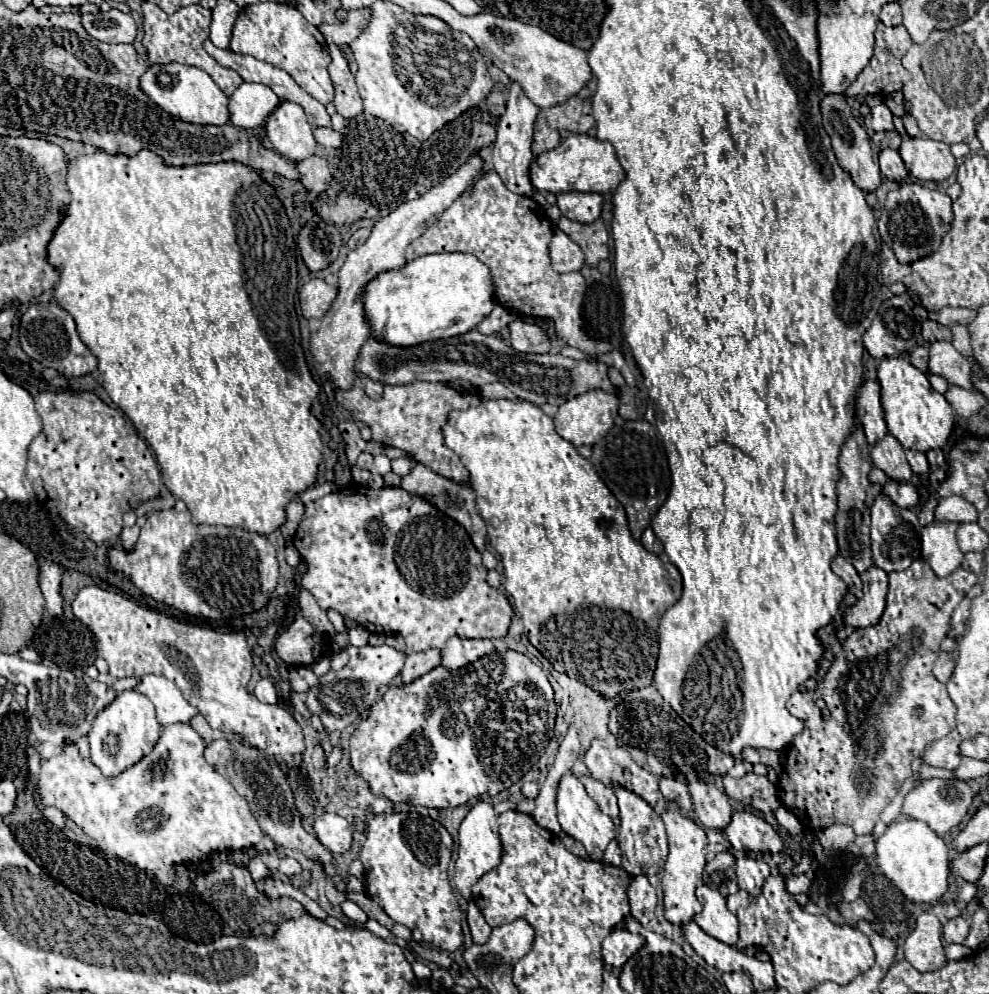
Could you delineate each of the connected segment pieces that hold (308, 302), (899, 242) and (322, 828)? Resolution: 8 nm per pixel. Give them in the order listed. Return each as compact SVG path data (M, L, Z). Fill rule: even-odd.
M323 279L307 281L299 293L299 305L303 317L321 319L329 311L335 295L337 295L337 287L327 285Z
M903 183L899 185L899 189L887 195L877 227L879 235L883 237L885 243L889 243L895 257L901 263L913 263L933 253L941 245L941 239L949 231L951 221L953 221L951 199L945 193L939 193L937 189L931 191L919 183Z
M323 813L321 817L317 817L313 821L313 829L317 839L321 841L321 845L325 845L325 849L329 849L331 853L339 855L349 851L351 847L351 825L335 815L335 813Z

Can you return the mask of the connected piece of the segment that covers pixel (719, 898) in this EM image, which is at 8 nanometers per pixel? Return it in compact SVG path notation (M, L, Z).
M705 883L697 887L697 899L703 905L703 911L697 913L695 923L711 937L721 943L735 945L737 943L737 917L727 909L727 901L717 889L707 887Z

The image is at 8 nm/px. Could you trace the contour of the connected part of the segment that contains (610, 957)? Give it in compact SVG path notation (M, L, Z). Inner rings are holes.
M615 929L605 937L601 955L605 965L623 967L625 961L633 957L643 945L645 945L645 939L641 935L633 935L627 929Z

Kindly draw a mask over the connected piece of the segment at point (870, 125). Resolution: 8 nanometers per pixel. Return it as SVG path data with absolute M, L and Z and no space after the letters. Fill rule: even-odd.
M881 103L865 117L865 127L871 131L893 131L893 113Z

